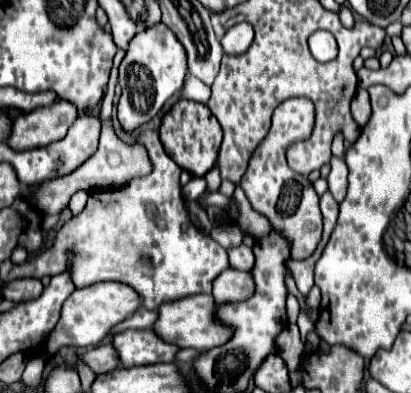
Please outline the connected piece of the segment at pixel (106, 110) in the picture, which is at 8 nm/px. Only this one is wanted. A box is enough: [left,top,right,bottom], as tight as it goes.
[100,67,118,121]

